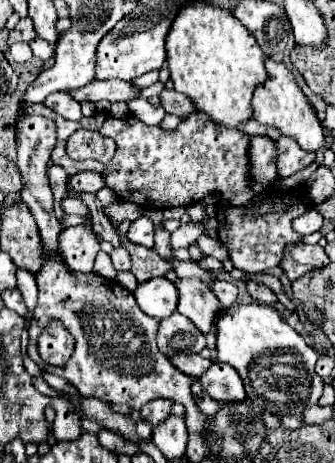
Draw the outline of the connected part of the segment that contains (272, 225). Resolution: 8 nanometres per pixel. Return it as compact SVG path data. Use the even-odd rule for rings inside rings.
M34 104L26 110L28 113L48 116L58 124L58 144L52 152L54 164L62 166L68 174L76 174L82 170L100 172L104 176L106 188L110 188L120 200L134 202L142 208L148 206L172 208L172 206L188 206L196 202L200 196L216 192L220 196L218 238L222 244L228 246L234 268L242 272L264 272L266 268L278 266L286 244L294 244L302 238L292 230L292 218L312 208L312 200L304 186L300 186L300 194L294 194L296 206L290 206L288 212L266 214L262 218L250 216L252 210L250 206L258 204L260 196L254 194L250 188L250 164L248 164L250 136L244 130L214 126L202 112L190 114L190 118L180 122L176 130L166 132L160 126L142 124L132 114L120 120L112 116L96 114L90 118L80 118L78 122L70 122L42 104ZM78 128L98 130L104 136L114 138L116 154L108 166L98 162L72 162L70 158L64 158L66 142L70 134Z

